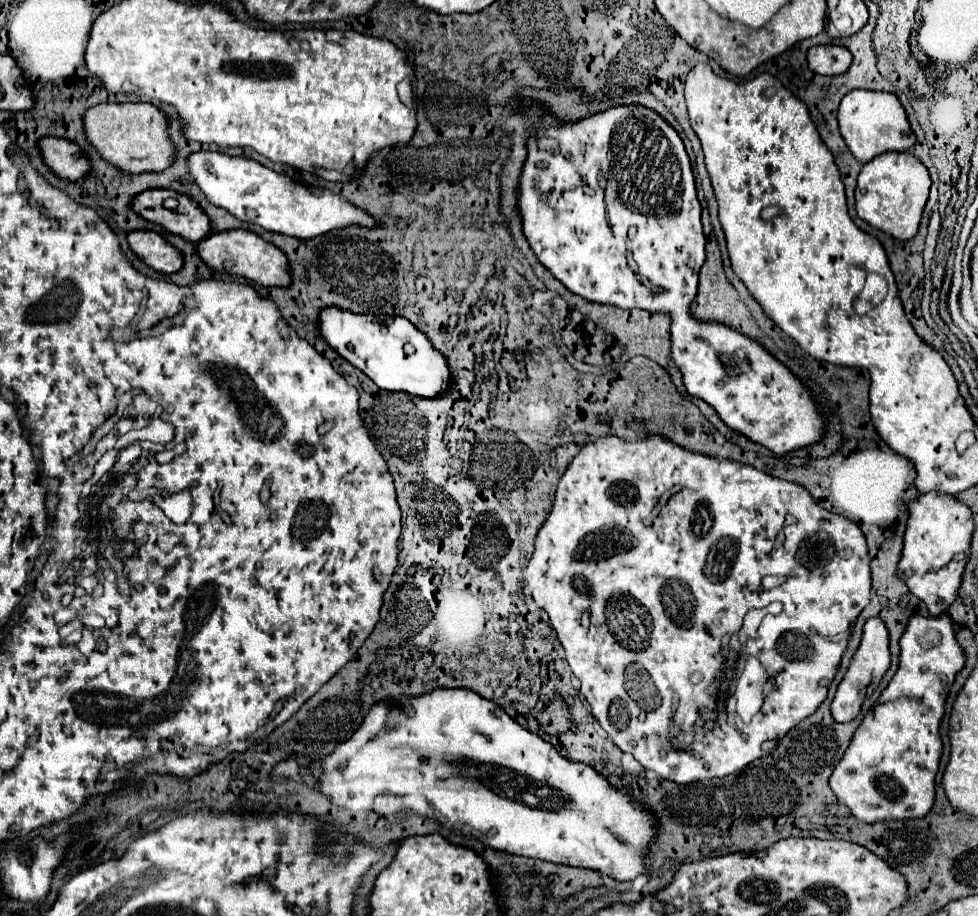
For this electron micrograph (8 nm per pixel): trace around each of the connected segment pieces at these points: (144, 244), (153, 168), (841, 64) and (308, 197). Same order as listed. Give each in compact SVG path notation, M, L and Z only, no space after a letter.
M135 230L127 234L127 242L131 252L157 272L173 274L181 268L181 254L171 244L165 244L157 232Z
M97 104L83 114L85 138L101 158L127 174L161 172L173 160L173 144L167 136L167 118L153 104Z
M815 46L807 52L807 62L815 74L839 76L851 66L851 52L843 46Z
M195 152L187 158L187 168L209 204L231 212L243 222L257 224L271 232L309 240L349 224L361 224L369 228L375 224L375 220L371 220L363 210L355 208L347 200L341 200L337 194L323 188L311 190L305 184L293 182L289 176L277 174L255 160L235 158L221 152Z

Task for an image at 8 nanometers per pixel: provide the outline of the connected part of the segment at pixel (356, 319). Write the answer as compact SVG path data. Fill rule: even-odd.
M327 306L317 316L317 334L351 366L367 374L381 390L401 390L425 398L439 396L449 384L449 370L443 356L409 320L401 316L355 314Z

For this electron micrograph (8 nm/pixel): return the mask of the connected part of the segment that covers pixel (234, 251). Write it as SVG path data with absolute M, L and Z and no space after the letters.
M249 230L211 232L201 242L197 242L197 256L215 272L243 276L259 286L289 286L289 266L285 254Z

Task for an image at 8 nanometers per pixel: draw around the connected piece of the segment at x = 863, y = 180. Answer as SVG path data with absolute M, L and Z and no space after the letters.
M885 152L867 162L857 182L857 216L897 240L911 240L917 234L921 212L929 198L931 178L927 168L909 152Z

